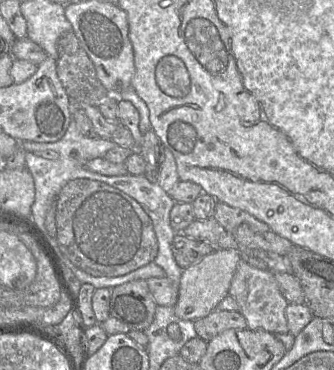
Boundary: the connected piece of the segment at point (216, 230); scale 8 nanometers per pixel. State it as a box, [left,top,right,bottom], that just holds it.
[182,217,238,249]

